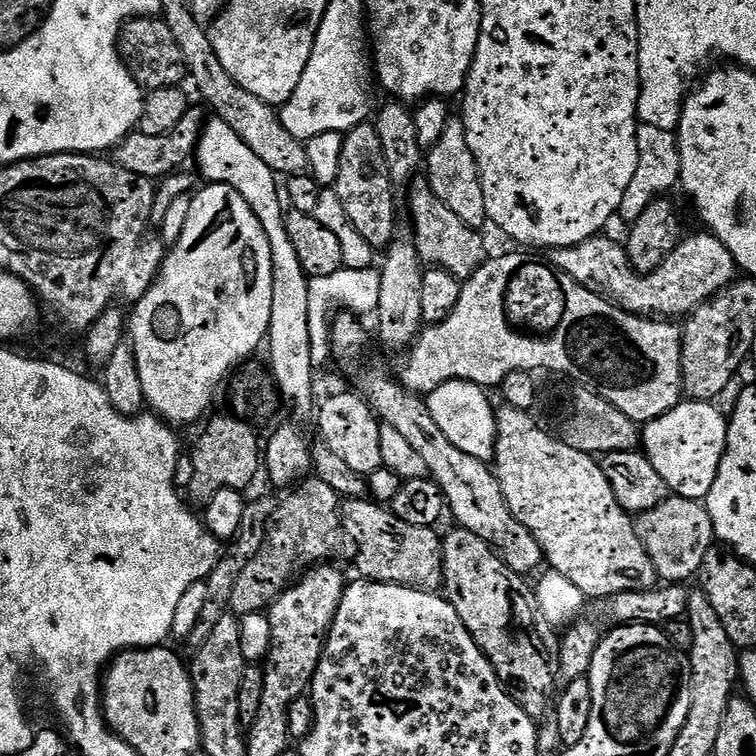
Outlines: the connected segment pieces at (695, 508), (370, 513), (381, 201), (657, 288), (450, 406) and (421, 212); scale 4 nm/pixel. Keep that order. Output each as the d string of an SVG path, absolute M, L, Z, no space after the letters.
M669 495L667 500L650 510L649 512L639 513L638 531L640 539L643 540L646 550L656 567L657 577L664 582L688 582L691 576L701 575L704 563L710 559L708 552L714 545L716 535L714 526L710 522L710 514L707 507L699 500L687 500L677 495Z
M371 498L363 500L344 500L340 505L340 521L345 537L352 539L356 547L356 568L365 580L376 584L397 584L407 588L421 588L423 592L439 593L444 587L444 545L442 536L436 528L410 526L393 514L391 507L377 503Z
M365 122L354 126L343 133L344 145L341 160L338 162L337 180L334 190L342 201L342 210L346 210L346 218L370 242L374 250L387 249L397 231L396 225L396 192L397 189L390 178L390 170L386 166L386 154L382 152L382 138L378 138L375 123Z
M608 234L591 236L586 242L569 248L554 248L546 259L553 268L562 270L584 288L609 299L614 304L633 312L635 316L649 318L687 317L695 308L700 308L738 276L736 259L717 236L685 235L680 245L671 252L653 272L636 272L628 261L628 250L623 243L611 240Z
M451 380L438 390L427 393L426 401L434 422L462 454L470 454L470 458L478 458L485 462L495 461L496 458L496 413L488 401L489 393L479 384L471 384L465 380Z
M427 179L413 180L407 192L408 212L412 215L410 231L421 261L425 265L446 270L462 282L468 280L483 266L486 259L481 233L466 226L466 222L462 222L462 218L458 218L458 214L454 214L454 210L450 210L442 198L438 198Z

